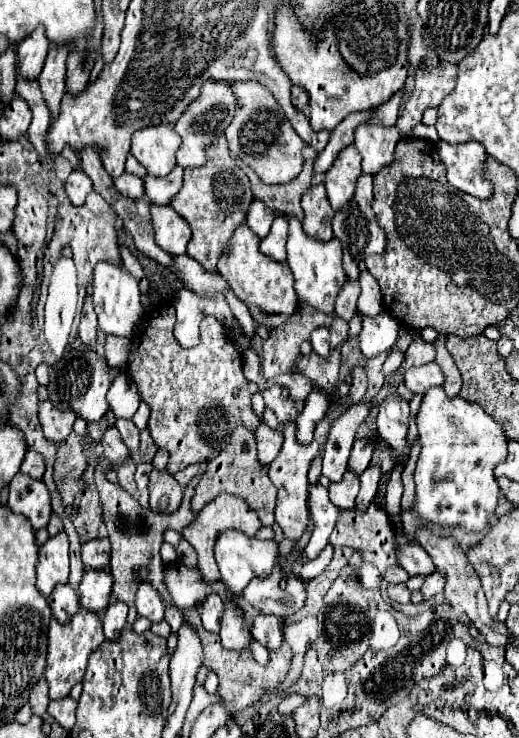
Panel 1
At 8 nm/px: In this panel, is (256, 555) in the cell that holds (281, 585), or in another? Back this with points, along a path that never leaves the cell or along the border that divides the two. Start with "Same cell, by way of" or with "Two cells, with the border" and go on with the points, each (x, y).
Two cells, with the border (239, 599), (242, 592), (248, 587), (248, 584), (251, 584), (255, 579), (268, 579), (273, 574), (273, 571), (280, 566)

